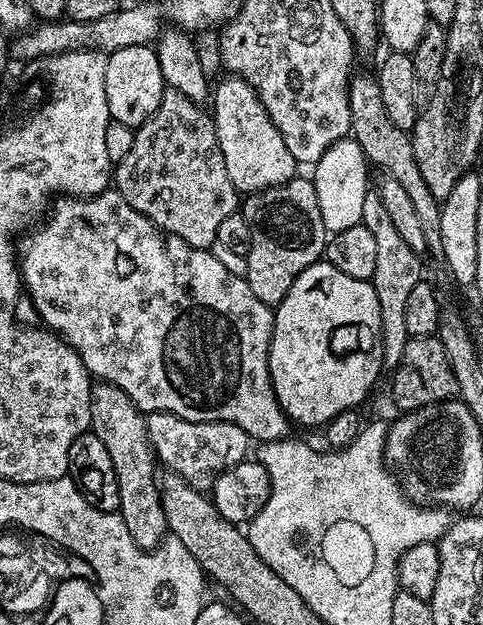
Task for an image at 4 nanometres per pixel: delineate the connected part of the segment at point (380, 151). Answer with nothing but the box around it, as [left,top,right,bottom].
[348,75,442,258]

